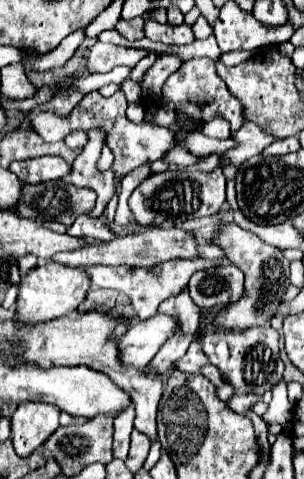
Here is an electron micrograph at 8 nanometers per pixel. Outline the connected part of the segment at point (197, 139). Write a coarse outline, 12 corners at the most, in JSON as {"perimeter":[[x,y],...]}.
{"perimeter":[[196,131],[186,139],[188,151],[198,157],[222,157],[236,141],[210,139]]}

